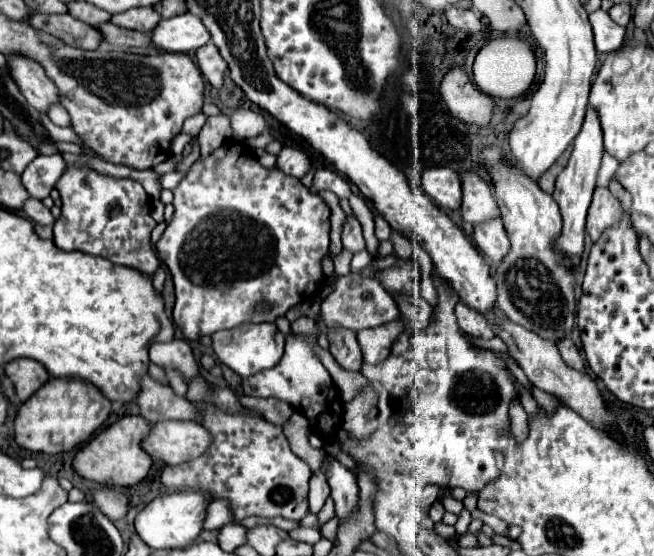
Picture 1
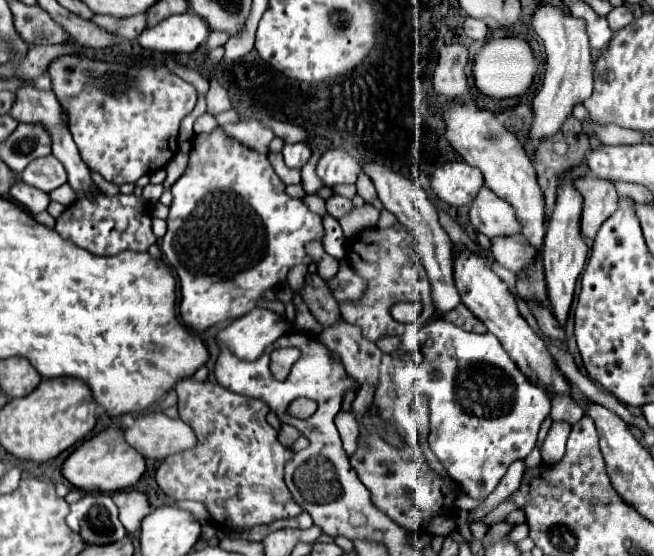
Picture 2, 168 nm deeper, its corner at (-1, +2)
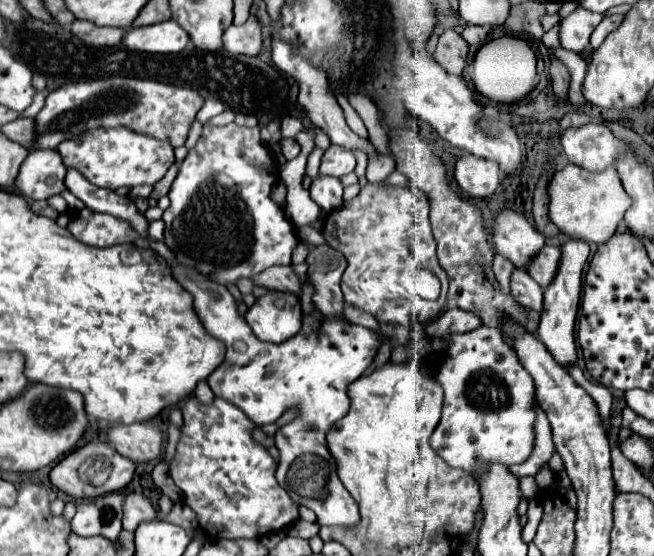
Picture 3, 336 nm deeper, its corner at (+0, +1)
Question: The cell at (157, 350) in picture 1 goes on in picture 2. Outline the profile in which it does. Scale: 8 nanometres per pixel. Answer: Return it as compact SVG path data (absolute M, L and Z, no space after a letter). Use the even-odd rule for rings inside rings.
M182 378L174 386L174 390L178 394L180 418L192 426L198 444L188 452L166 458L156 470L156 482L166 496L174 500L204 502L208 512L220 526L254 526L270 522L274 518L298 516L302 512L302 508L292 500L292 494L284 482L284 468L286 462L294 456L294 452L280 444L278 430L274 430L266 420L270 408L262 400L234 394L212 380L198 382L194 378ZM266 498L270 498L274 506L266 504Z

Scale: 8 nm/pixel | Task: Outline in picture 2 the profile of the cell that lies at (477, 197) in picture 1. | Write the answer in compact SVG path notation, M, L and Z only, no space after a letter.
M484 188L474 198L474 202L470 206L470 222L478 232L486 234L488 238L520 232L518 220L514 216L514 210L510 208L510 204L502 202L488 188Z

